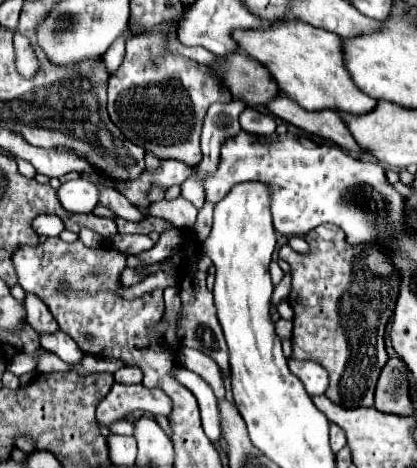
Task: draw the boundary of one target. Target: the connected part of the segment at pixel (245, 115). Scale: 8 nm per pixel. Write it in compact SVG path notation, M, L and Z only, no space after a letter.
M245 108L239 116L241 128L245 128L251 134L259 134L259 136L269 136L275 132L275 118L271 114L263 114L257 112L253 108Z

